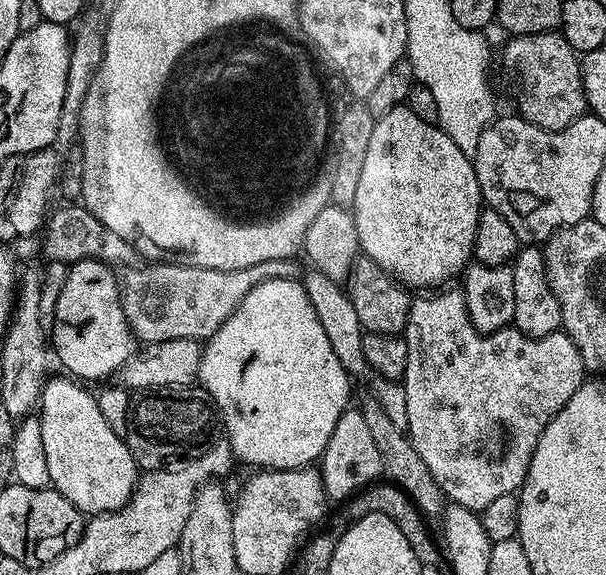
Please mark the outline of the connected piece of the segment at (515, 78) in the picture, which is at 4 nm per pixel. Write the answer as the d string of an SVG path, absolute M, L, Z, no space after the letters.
M551 32L549 34L519 34L517 36L510 36L505 39L506 47L502 50L502 66L506 69L506 74L510 77L510 86L514 89L514 98L518 101L517 113L521 117L526 118L532 124L536 124L545 130L563 130L568 128L568 124L572 124L575 120L587 113L588 107L586 105L586 93L584 92L584 84L582 83L582 64L579 55L568 44L566 37L561 32Z

